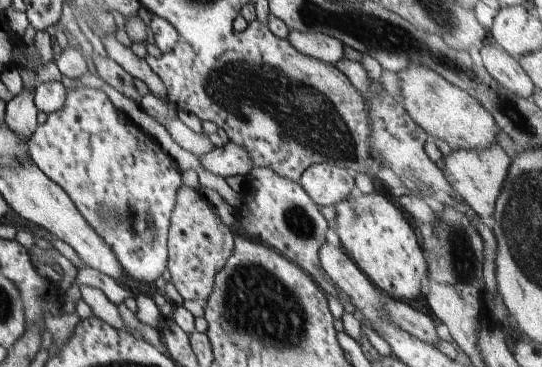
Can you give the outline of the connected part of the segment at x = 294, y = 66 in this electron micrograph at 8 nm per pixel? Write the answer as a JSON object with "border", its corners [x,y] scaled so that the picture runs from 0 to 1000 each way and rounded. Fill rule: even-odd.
{"border":[[[478,52],[458,60],[456,76],[448,84],[430,87],[426,109],[430,109],[430,114],[421,114],[419,136],[411,136],[411,147],[404,147],[404,169],[397,169],[397,180],[378,180],[378,174],[367,163],[367,153],[363,153],[363,185],[360,185],[360,169],[356,169],[356,128],[338,98],[330,104],[315,136],[310,136],[304,147],[293,153],[293,158],[273,150],[266,161],[303,223],[304,240],[308,243],[312,283],[319,283],[327,302],[341,300],[354,305],[365,313],[371,327],[387,327],[395,332],[402,349],[411,349],[421,365],[424,384],[450,398],[459,411],[465,444],[470,455],[489,455],[506,463],[526,485],[544,496],[550,496],[559,466],[566,460],[568,452],[600,441],[618,450],[627,460],[640,463],[646,477],[655,477],[659,471],[659,398],[662,398],[662,409],[673,409],[673,420],[677,420],[677,414],[683,420],[679,395],[683,338],[679,335],[679,311],[668,262],[648,229],[644,213],[631,193],[625,193],[620,177],[603,174],[587,158],[577,158],[552,142],[530,104],[520,106],[507,98],[494,74],[494,63],[483,63]]]}

